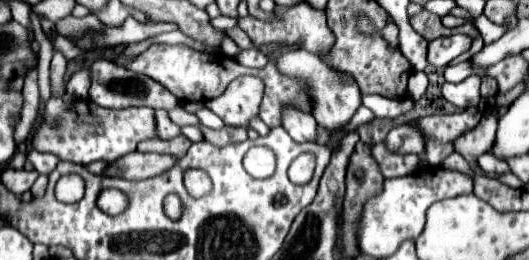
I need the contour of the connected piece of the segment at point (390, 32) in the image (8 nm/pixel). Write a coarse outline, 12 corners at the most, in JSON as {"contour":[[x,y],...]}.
{"contour":[[393,20],[383,30],[391,50],[399,50],[397,26]]}

